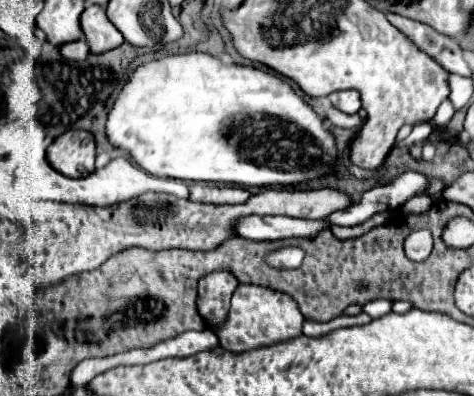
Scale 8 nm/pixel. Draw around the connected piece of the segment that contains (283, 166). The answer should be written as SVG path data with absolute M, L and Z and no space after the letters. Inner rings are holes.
M185 53L185 55L171 55L171 57L163 57L157 61L149 61L145 65L141 65L133 77L129 79L129 83L123 87L123 91L119 93L117 101L113 103L113 109L109 111L107 117L107 137L113 145L123 147L125 151L131 153L131 159L135 159L135 163L149 171L151 175L157 177L173 177L173 179L185 179L185 181L215 181L215 183L233 183L233 185L247 185L247 187L275 187L275 185L299 185L305 183L305 179L297 181L297 175L307 173L309 169L309 181L313 179L321 179L327 175L335 175L341 171L339 165L339 157L341 151L335 143L333 133L327 129L325 121L315 113L315 109L305 103L301 99L301 95L291 87L291 83L275 73L267 73L267 71L259 71L255 67L245 67L245 65L225 65L221 63L217 57L207 55L207 53ZM263 121L263 131L257 131L257 123Z

